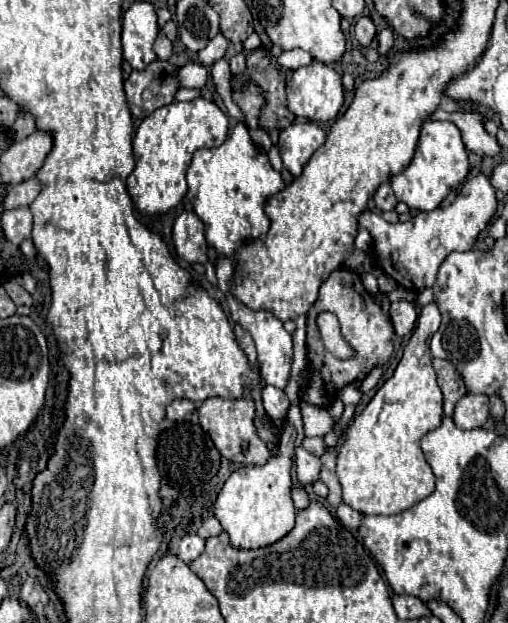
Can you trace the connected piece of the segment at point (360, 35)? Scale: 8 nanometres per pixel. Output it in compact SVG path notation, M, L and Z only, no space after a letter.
M362 17L356 23L356 39L362 47L368 47L372 43L372 39L376 37L376 27L372 23L370 17Z

